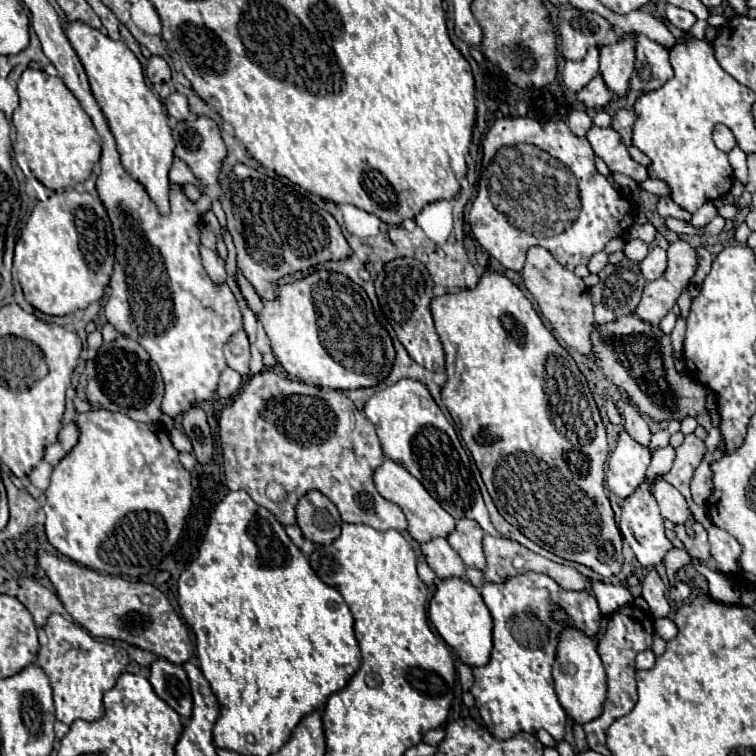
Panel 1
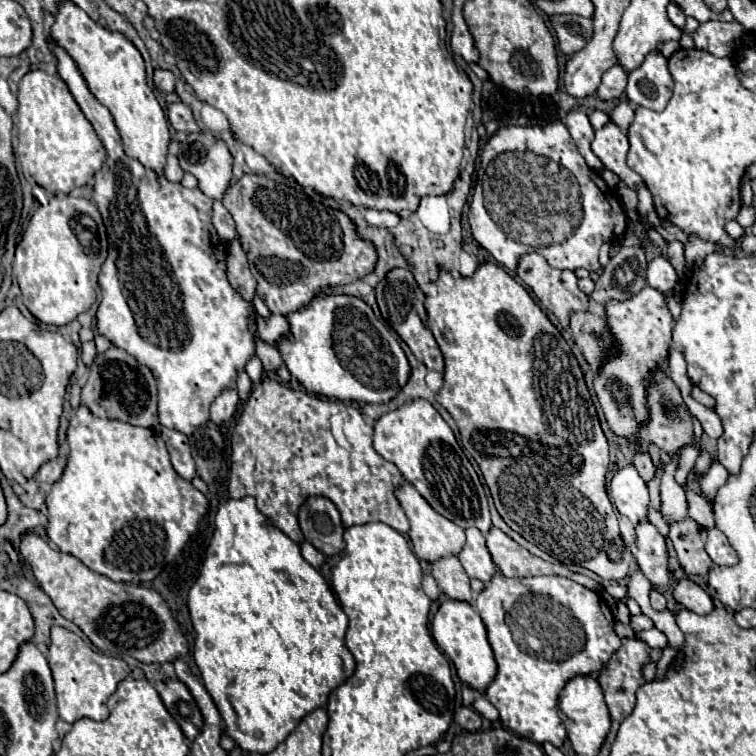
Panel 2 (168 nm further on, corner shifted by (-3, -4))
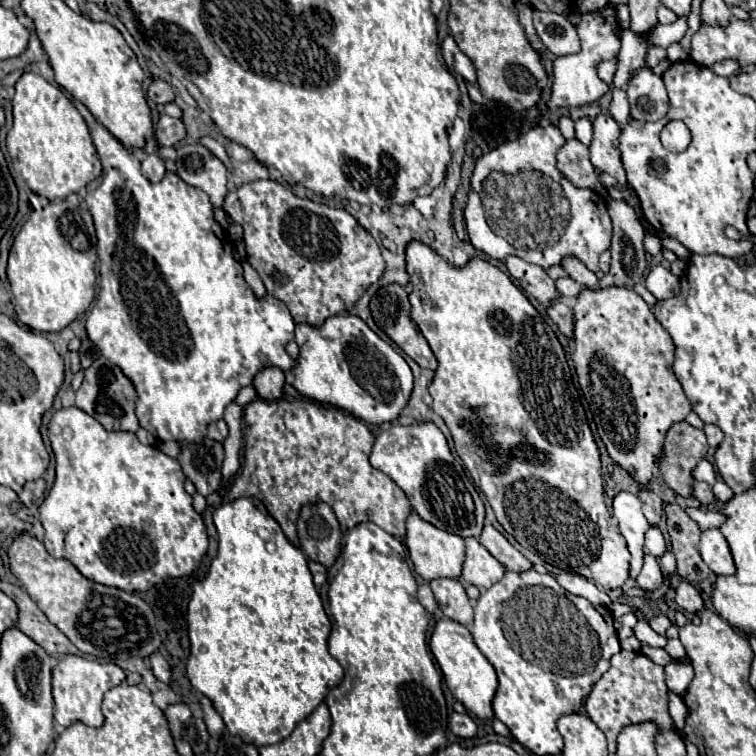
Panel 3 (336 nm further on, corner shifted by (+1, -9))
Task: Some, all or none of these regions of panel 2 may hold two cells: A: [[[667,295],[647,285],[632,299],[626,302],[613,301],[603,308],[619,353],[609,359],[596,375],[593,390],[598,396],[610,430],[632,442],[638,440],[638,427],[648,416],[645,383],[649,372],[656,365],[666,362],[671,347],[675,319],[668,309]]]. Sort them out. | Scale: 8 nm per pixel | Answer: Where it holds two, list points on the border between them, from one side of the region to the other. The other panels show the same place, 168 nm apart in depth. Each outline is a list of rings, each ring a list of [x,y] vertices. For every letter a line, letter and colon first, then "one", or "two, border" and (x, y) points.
A: one

